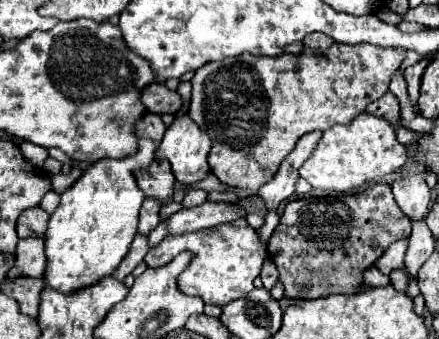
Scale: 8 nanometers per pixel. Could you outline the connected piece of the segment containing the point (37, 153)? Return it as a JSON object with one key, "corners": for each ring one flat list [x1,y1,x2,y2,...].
{"corners":[[24,142,22,146,20,146,20,150,22,150,22,154,34,164,34,166,42,166,44,164,44,160,48,158,48,152,46,152,46,148,42,148,42,146,38,146,38,144,32,144,32,142]]}

